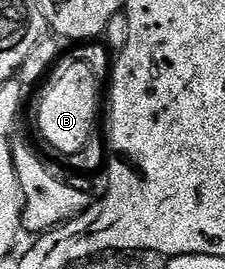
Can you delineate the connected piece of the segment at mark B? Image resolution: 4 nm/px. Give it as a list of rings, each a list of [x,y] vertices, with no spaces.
[[[69,55],[63,56],[50,70],[41,89],[42,98],[38,101],[38,129],[42,132],[43,139],[58,153],[77,155],[84,143],[88,143],[95,136],[94,120],[98,117],[98,77],[94,74],[93,67],[86,61],[77,61]]]

